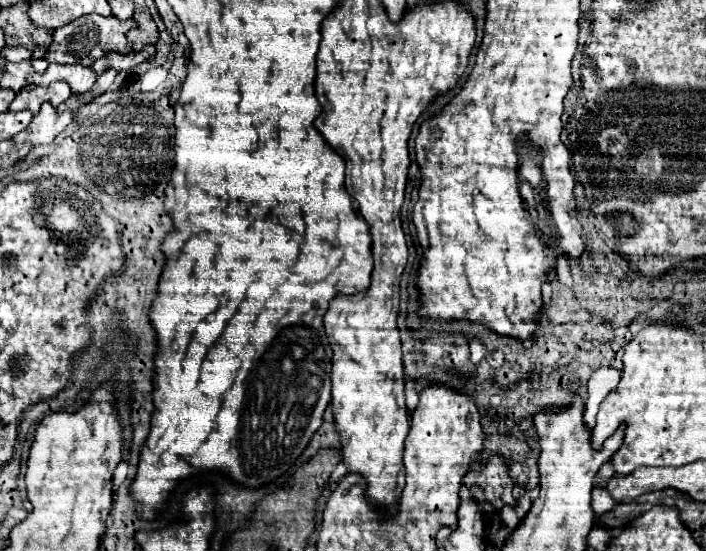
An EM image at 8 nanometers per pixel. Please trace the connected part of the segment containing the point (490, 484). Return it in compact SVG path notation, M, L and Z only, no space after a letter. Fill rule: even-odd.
M493 453L483 469L471 469L463 483L477 501L491 501L495 511L501 511L503 505L515 505L513 497L513 479L509 477L509 465L503 455Z

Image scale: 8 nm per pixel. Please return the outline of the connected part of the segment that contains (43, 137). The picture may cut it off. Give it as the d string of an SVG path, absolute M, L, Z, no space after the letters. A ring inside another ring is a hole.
M43 103L41 111L33 117L33 121L29 123L29 127L25 131L21 131L19 135L13 137L17 147L23 147L25 143L33 143L33 145L49 145L53 143L53 139L73 121L73 113L71 111L63 111L57 113L49 103Z

